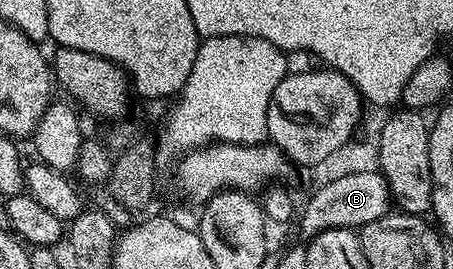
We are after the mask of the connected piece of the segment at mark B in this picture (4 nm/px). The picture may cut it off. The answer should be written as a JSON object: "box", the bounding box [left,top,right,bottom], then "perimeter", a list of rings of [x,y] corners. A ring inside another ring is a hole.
{"box":[301,171,393,241],"perimeter":[[[379,171],[348,175],[316,188],[312,193],[301,215],[301,233],[307,241],[323,230],[363,228],[373,220],[383,218],[393,205],[391,189]]]}

